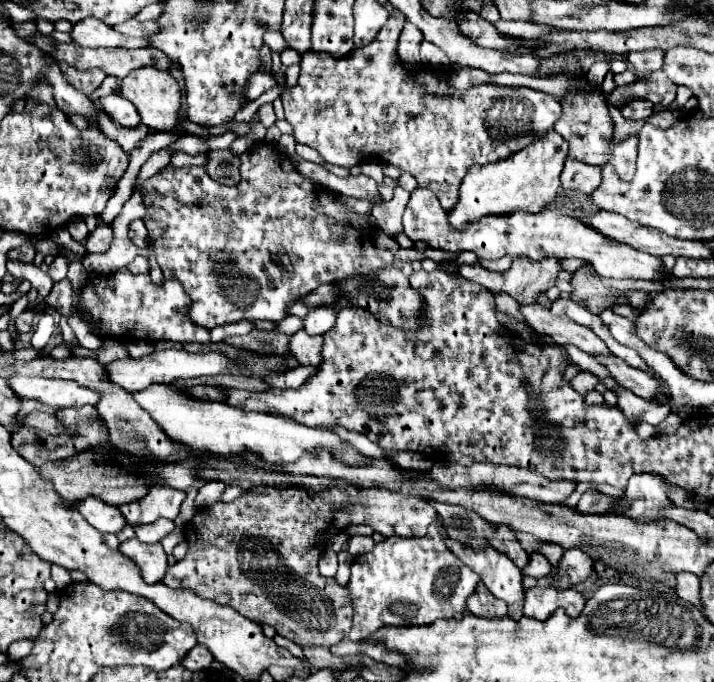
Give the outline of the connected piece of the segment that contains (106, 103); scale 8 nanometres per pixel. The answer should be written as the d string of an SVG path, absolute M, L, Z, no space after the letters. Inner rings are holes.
M117 93L107 95L107 97L99 97L99 105L121 127L137 127L141 123L135 105Z

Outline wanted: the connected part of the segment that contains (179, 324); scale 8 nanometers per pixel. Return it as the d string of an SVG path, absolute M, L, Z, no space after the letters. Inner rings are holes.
M119 269L111 275L91 275L89 283L81 287L81 291L71 293L71 281L63 279L53 285L51 293L45 299L47 307L53 307L61 317L69 319L71 313L77 313L81 319L85 319L89 325L93 325L101 335L113 337L115 333L121 339L137 341L157 341L157 339L169 339L169 341L181 341L181 343L211 343L209 329L197 327L189 317L191 299L171 285L169 281L163 281L161 285L153 283L149 275L133 275L129 269Z

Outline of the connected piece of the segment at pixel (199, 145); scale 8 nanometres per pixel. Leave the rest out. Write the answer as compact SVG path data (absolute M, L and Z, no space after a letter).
M189 135L189 137L183 137L183 139L177 139L175 143L169 145L169 149L173 153L187 153L191 157L199 155L199 153L205 153L207 151L207 143L199 137L199 135Z

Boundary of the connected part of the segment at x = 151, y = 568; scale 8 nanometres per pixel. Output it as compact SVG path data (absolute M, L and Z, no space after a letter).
M127 539L119 545L119 551L133 559L135 565L139 565L141 575L147 583L157 583L163 579L165 571L167 571L167 555L163 551L163 547L159 543L149 545L149 543L141 543L137 539Z

